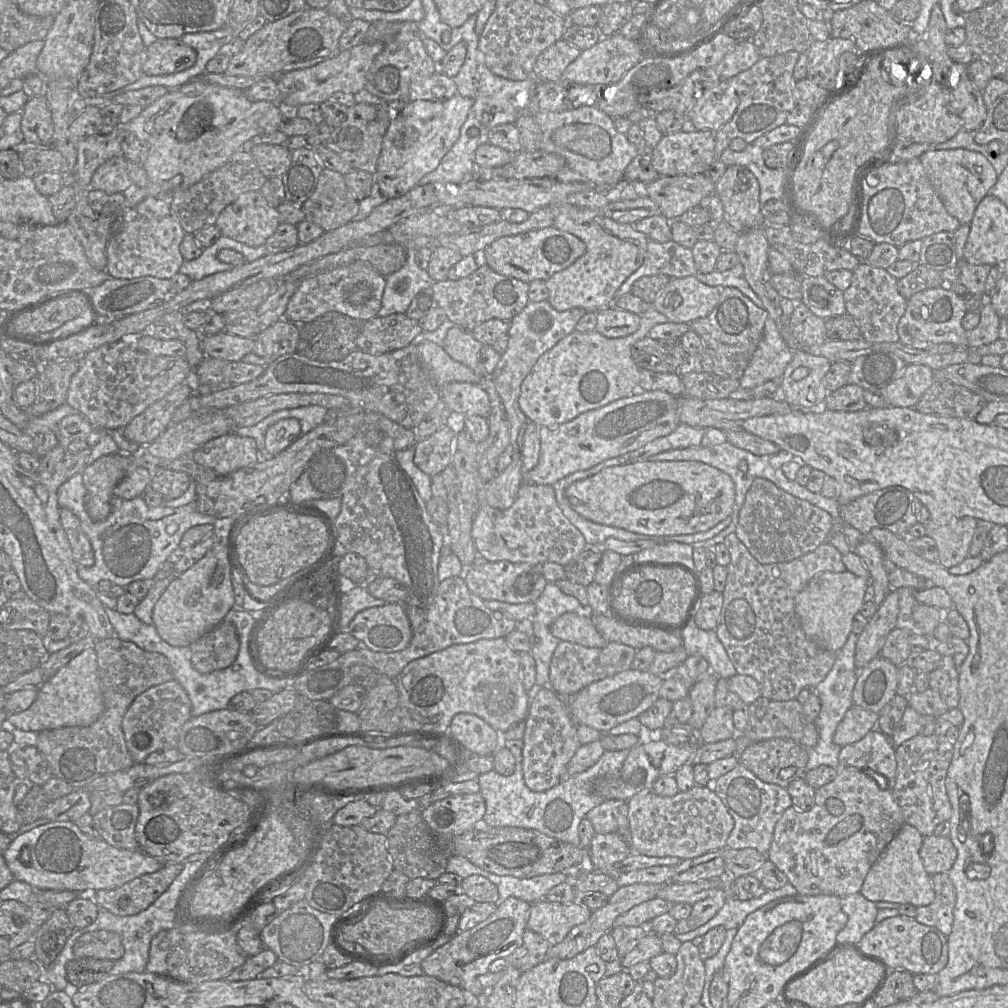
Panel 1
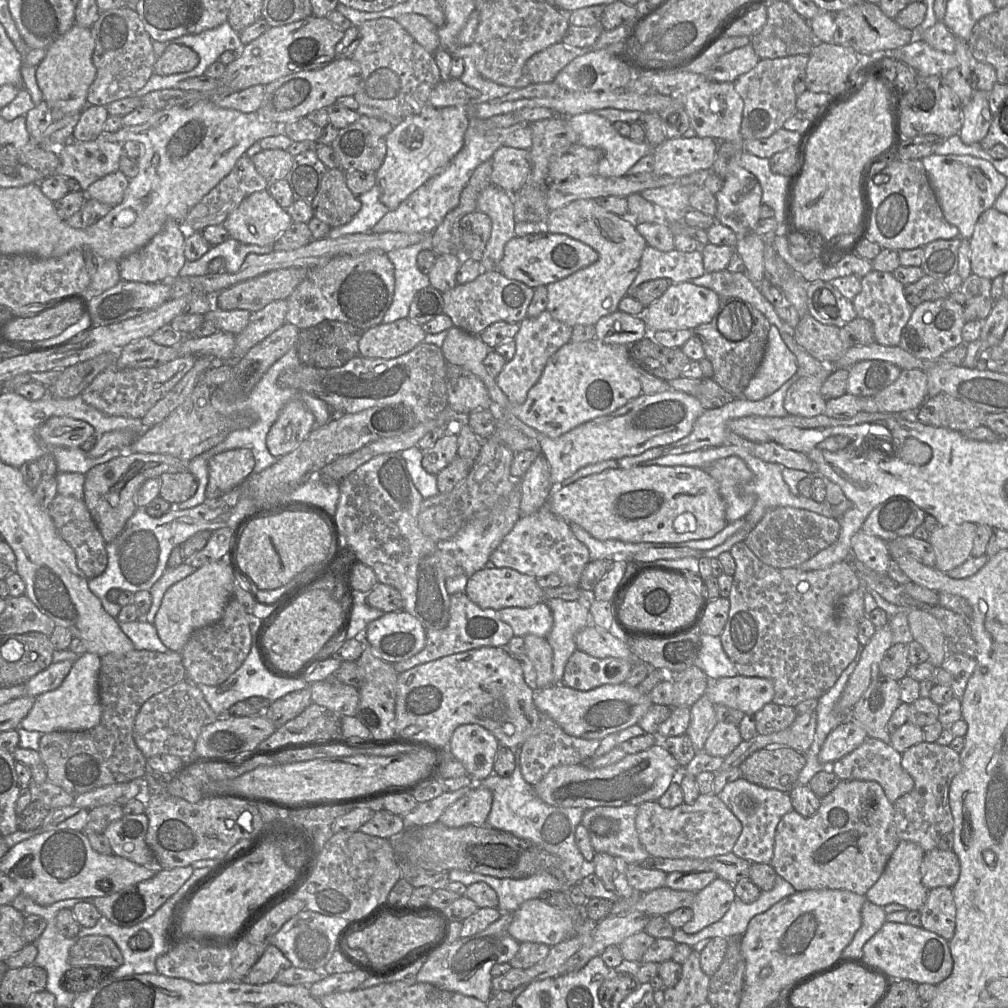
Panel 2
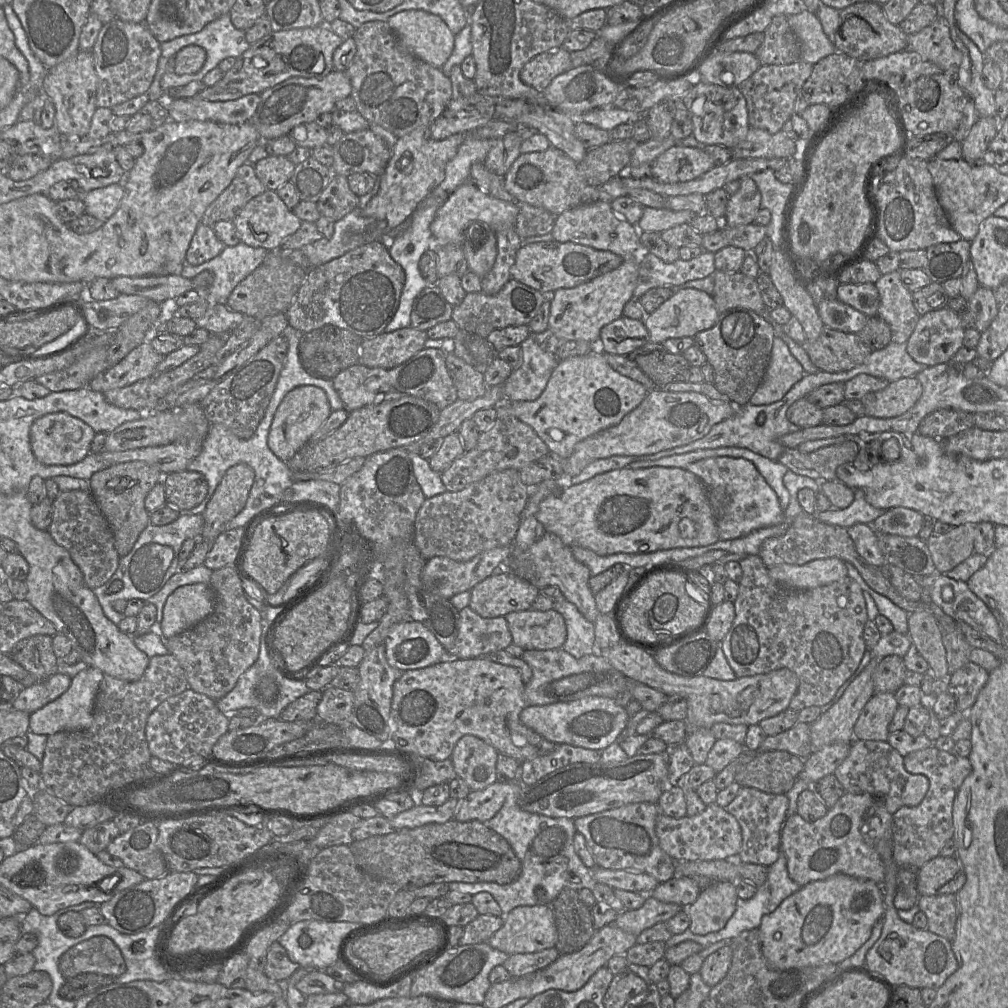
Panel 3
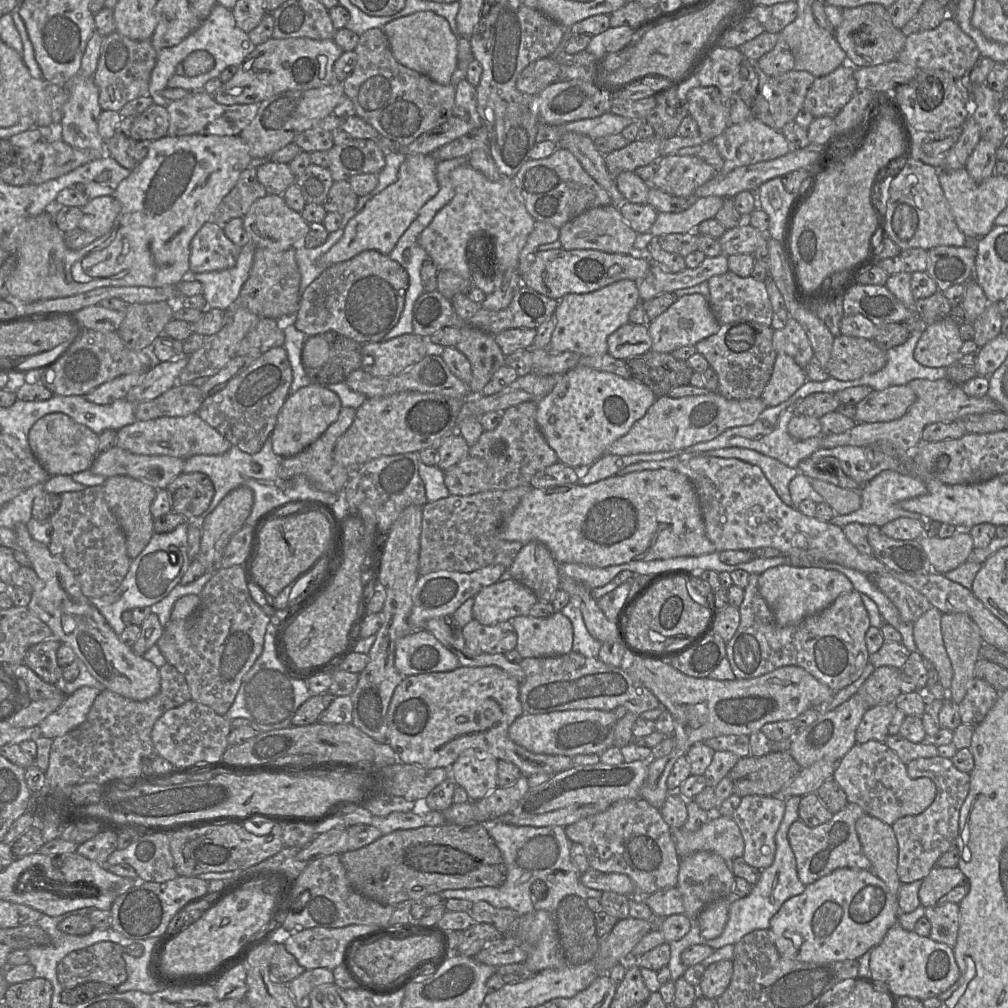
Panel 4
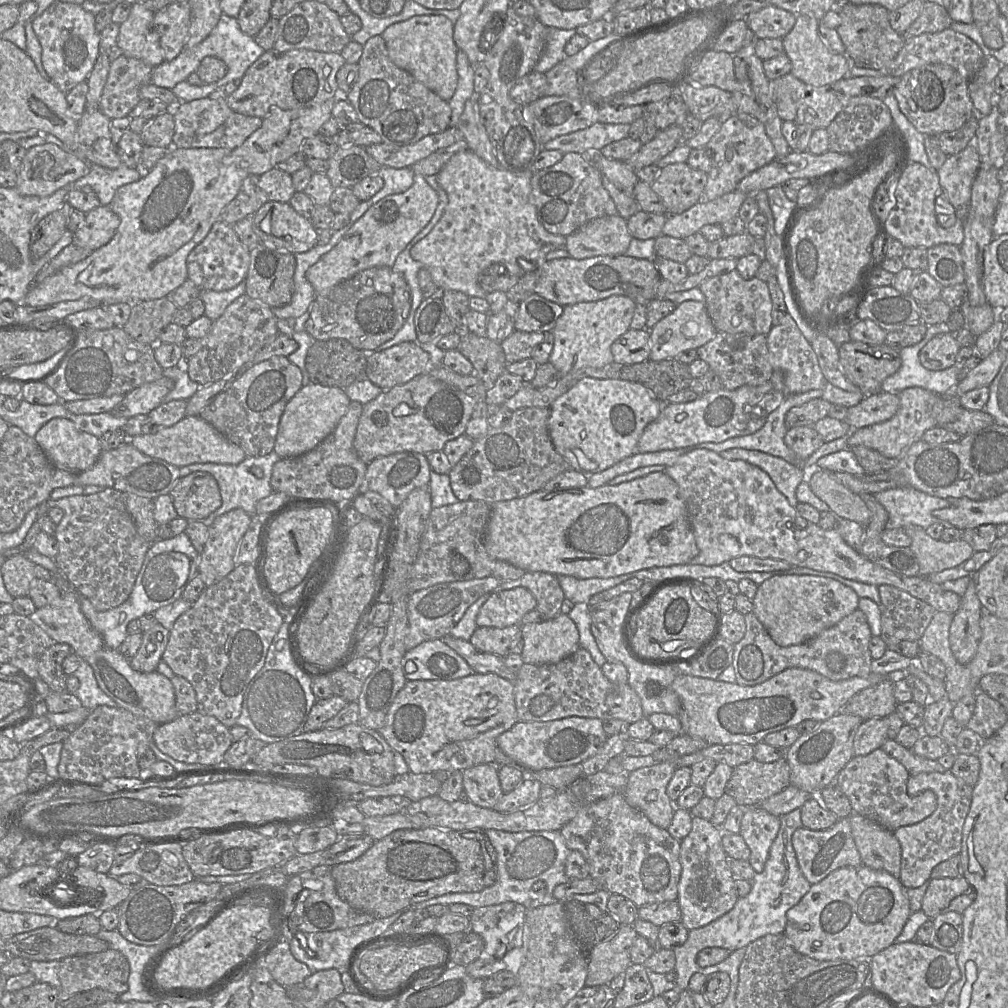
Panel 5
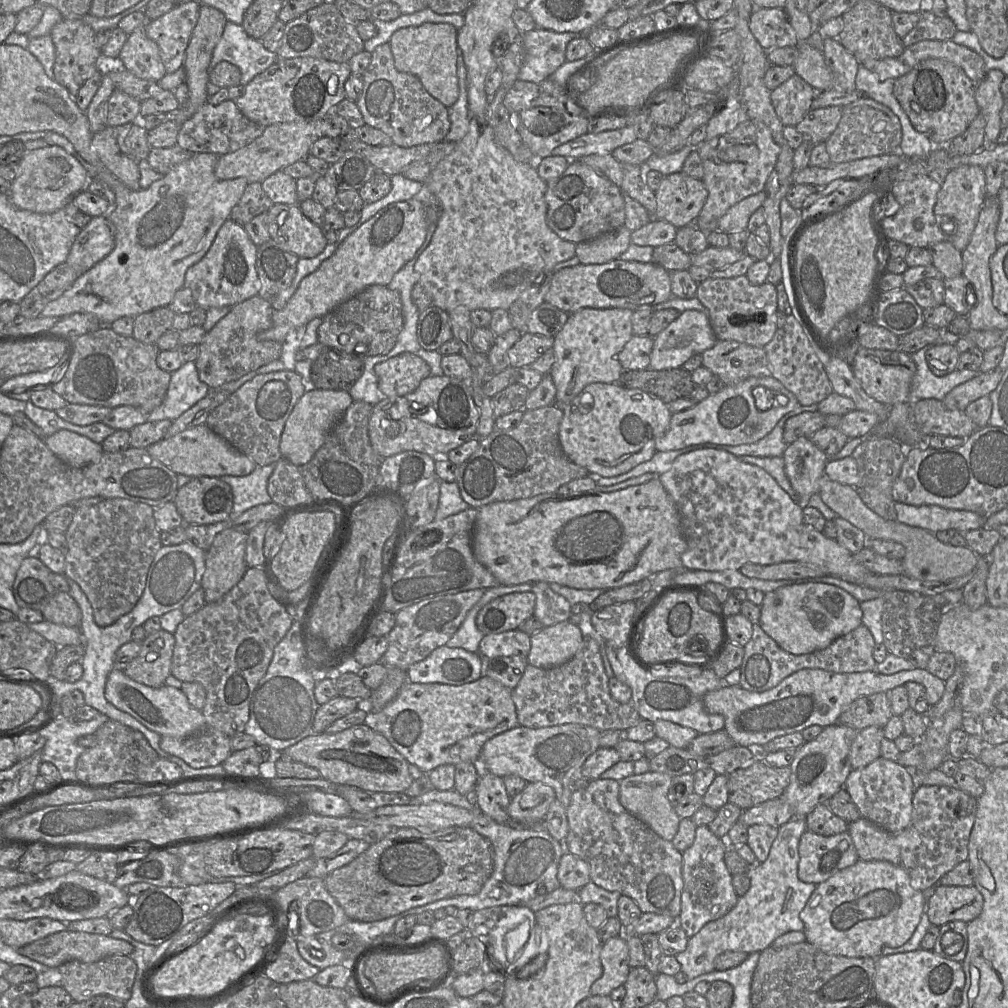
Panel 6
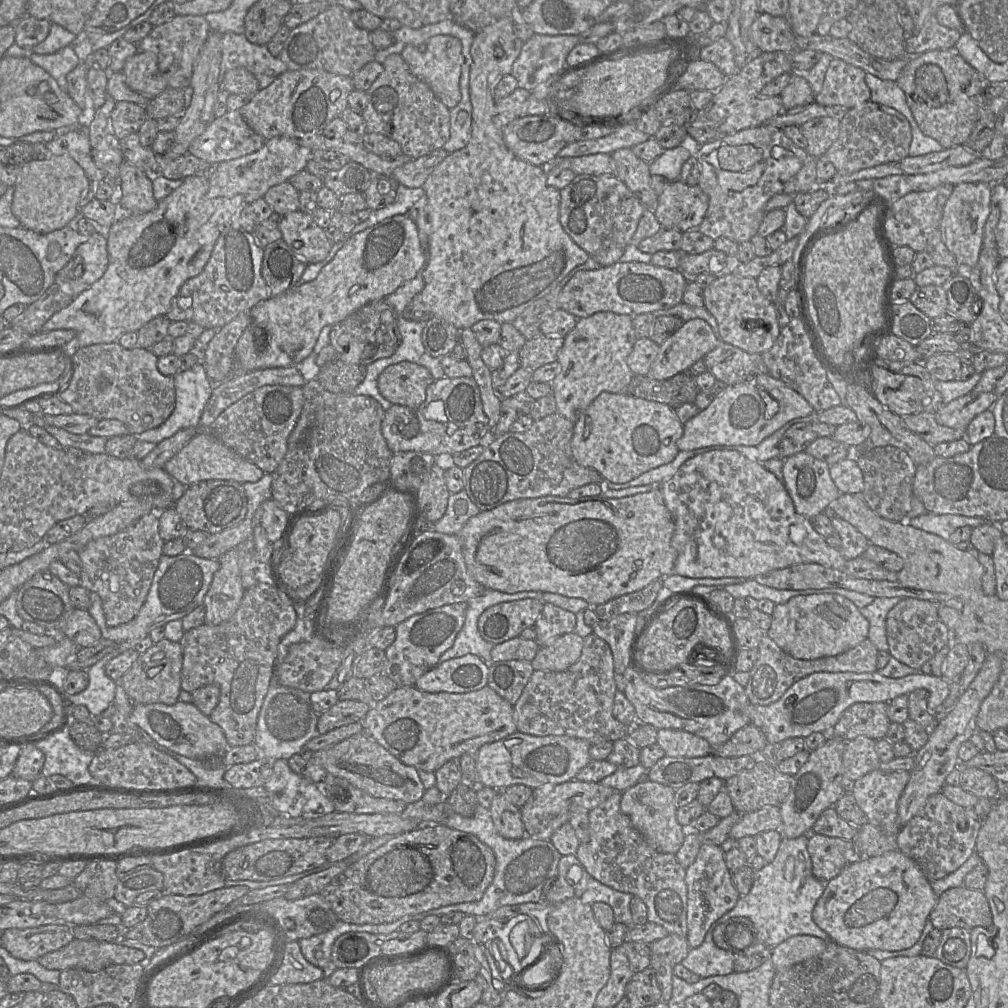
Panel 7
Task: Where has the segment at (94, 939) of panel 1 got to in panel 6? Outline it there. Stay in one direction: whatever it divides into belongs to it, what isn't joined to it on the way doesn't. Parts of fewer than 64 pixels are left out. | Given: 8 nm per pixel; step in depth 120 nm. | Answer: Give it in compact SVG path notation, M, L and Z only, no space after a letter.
M111 955L93 963L68 961L58 967L62 987L73 1001L84 1001L95 996L110 996L126 1002L132 994L136 977L136 964L126 955Z

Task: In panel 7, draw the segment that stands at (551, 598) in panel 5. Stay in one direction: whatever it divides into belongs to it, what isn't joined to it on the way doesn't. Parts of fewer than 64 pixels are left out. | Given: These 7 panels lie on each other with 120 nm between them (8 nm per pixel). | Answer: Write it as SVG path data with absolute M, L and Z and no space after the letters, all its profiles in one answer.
M544 603L543 610L535 622L536 642L540 647L553 643L558 637L574 632L576 615L551 603Z

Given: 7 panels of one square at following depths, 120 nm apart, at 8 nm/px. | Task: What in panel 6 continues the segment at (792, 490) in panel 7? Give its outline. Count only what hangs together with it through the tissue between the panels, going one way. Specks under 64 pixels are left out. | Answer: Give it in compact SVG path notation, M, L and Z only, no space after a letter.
M800 437L786 444L783 459L785 474L803 509L808 506L810 497L819 492L828 457L810 438Z

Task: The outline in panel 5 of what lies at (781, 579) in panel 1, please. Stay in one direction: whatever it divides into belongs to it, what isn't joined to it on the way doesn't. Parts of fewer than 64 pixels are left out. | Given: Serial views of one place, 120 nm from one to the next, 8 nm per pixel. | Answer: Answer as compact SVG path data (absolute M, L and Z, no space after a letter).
M856 609L805 643L787 647L779 646L772 640L753 611L744 617L745 635L734 645L732 664L736 683L742 686L760 684L788 668L813 670L833 681L866 677L871 673L872 657L869 651L869 642L872 634L867 618L860 609Z

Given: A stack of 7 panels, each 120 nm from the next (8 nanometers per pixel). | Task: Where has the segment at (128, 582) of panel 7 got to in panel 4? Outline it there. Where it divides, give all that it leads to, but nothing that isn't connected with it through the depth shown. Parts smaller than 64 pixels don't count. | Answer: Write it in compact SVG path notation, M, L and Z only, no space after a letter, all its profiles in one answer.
M103 486L60 494L60 506L50 519L52 537L48 548L73 571L82 593L90 599L116 591L132 560L127 554L125 534L105 500Z

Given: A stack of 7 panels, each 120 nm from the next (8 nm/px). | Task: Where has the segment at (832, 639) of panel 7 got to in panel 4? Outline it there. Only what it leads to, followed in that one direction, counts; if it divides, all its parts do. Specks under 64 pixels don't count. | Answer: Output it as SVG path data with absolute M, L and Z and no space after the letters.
M781 564L759 575L758 588L780 626L792 626L828 607L839 595L854 590L849 579L837 570Z

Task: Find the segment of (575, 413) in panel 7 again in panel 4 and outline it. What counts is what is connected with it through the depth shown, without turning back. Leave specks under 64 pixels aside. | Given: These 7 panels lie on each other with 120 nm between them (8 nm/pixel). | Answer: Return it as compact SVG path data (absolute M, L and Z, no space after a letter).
M623 279L584 294L567 294L558 301L555 328L549 352L572 351L582 356L608 353L607 339L620 326L629 322L629 313L639 301L638 284Z

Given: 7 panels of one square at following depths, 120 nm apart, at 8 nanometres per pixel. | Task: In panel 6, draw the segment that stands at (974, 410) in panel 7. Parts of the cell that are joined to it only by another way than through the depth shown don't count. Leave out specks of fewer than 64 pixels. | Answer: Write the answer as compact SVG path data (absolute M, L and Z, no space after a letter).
M999 366L990 372L978 372L972 379L952 389L943 399L943 404L949 410L965 411L971 402L989 396L998 386L1002 375Z

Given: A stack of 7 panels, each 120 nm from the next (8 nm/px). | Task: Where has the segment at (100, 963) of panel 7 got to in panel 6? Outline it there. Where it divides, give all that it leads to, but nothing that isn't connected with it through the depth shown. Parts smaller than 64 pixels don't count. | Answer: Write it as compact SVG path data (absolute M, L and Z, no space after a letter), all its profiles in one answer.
M66 929L25 945L19 948L18 952L49 968L58 968L68 961L93 963L111 955L130 956L133 952L133 946L124 940L112 938L110 935L91 934Z

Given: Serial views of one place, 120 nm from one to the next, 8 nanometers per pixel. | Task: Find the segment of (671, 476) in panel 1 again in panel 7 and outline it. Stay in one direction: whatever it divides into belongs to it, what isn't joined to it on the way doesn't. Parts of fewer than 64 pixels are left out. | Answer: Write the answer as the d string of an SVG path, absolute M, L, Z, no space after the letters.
M660 485L660 488L649 492L637 493L623 498L606 498L602 495L597 495L582 496L576 499L559 496L542 496L538 498L512 500L493 509L481 511L479 514L471 517L465 523L458 536L462 544L465 563L470 575L486 589L497 590L507 594L514 594L521 591L551 592L566 597L581 598L591 606L597 606L613 598L638 591L660 577L675 574L674 566L677 551L671 543L674 530L675 523L665 505Z

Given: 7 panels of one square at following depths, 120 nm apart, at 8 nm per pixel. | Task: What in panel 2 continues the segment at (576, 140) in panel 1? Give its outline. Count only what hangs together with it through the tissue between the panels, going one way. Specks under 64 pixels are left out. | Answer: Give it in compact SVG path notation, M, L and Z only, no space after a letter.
M592 111L566 118L573 131L577 134L577 144L597 148L602 151L603 156L597 170L597 174L600 176L614 177L625 175L643 156L652 153L652 147L646 141L636 142L629 137L621 136L613 127L613 123Z

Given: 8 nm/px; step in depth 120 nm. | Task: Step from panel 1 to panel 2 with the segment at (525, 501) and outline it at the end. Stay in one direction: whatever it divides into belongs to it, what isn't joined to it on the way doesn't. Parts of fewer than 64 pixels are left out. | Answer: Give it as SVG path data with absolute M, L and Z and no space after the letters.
M547 505L533 514L521 516L490 556L490 562L497 568L512 568L535 578L556 574L561 578L562 584L571 586L579 586L582 571L589 561L591 559L588 548L576 538L569 523L555 515Z

